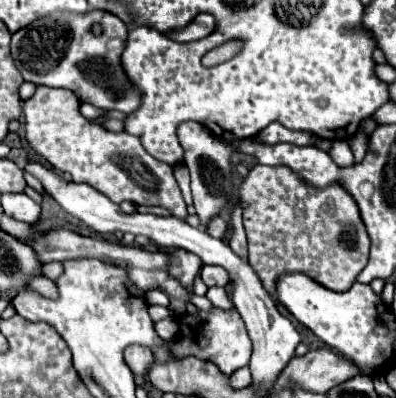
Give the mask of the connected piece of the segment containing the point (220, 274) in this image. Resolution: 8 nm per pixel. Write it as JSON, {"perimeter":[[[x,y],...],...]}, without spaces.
{"perimeter":[[[205,265],[201,271],[201,279],[207,287],[215,287],[215,285],[225,287],[229,283],[229,275],[219,265]]]}

